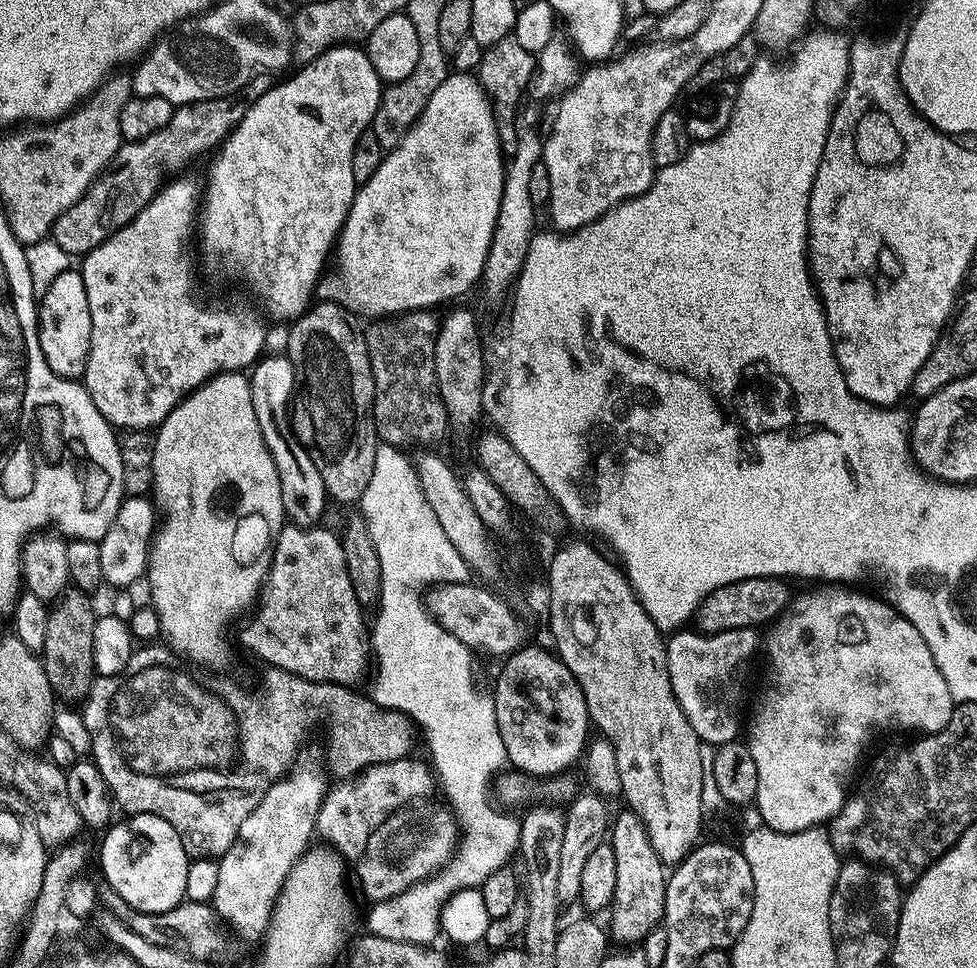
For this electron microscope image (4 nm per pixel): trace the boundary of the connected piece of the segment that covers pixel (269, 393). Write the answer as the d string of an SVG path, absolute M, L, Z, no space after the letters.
M287 355L268 356L256 361L250 369L250 398L254 398L254 414L258 417L258 427L262 429L262 438L266 438L266 446L270 450L270 458L274 458L274 466L278 466L278 482L282 486L282 506L284 515L289 521L301 526L316 526L321 523L320 515L324 512L324 503L329 503L328 491L324 489L322 474L318 474L318 466L310 458L310 454L300 445L298 438L292 433L290 405L296 391L296 368Z

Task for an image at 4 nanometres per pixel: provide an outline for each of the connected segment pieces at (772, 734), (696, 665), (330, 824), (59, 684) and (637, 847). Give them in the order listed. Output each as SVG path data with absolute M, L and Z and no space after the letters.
M828 586L825 592L812 592L809 596L804 597L802 600L797 599L795 603L791 605L790 611L783 618L777 619L775 621L772 634L766 638L766 652L768 648L768 660L772 663L772 668L774 671L780 675L780 692L772 692L764 700L764 705L760 708L760 713L752 720L752 729L748 732L748 737L746 737L746 743L750 754L754 754L754 763L758 766L758 794L756 795L754 801L754 808L760 811L760 816L767 827L772 828L775 832L801 832L807 828L814 828L817 826L824 826L831 821L833 816L837 816L844 806L844 801L848 799L850 795L850 787L848 788L848 783L852 780L852 775L856 772L856 767L860 764L860 759L864 756L864 751L868 748L868 743L872 740L872 735L875 732L916 732L915 734L931 734L942 730L946 726L946 722L950 722L952 717L952 710L954 707L954 701L952 695L950 694L950 686L946 686L946 678L942 678L942 670L938 670L938 666L934 662L934 654L930 654L930 646L926 646L926 642L922 642L922 634L918 634L918 630L914 630L914 626L906 617L901 616L899 612L896 611L895 607L891 603L882 604L876 602L872 598L864 598L860 594L848 594L845 592L845 587L842 586Z
M739 628L711 634L699 630L688 631L677 630L666 640L670 686L674 686L674 694L682 706L682 714L686 714L686 722L694 726L694 734L698 734L703 743L719 746L741 735L740 723L744 720L744 707L748 704L748 679L752 676L752 659L759 648L761 651L762 636L760 638L761 633L755 628Z
M412 759L375 764L361 772L359 776L349 776L333 783L325 792L316 819L315 835L319 839L321 836L328 843L325 845L335 852L337 857L345 861L348 859L349 862L359 860L360 855L366 850L370 834L374 834L374 830L382 826L382 822L386 822L386 818L390 818L392 812L397 812L413 800L433 795L434 773L431 767L423 759L422 761Z
M68 586L51 601L46 618L46 642L42 663L53 693L64 700L83 697L94 679L94 622L98 615L92 609L93 597L75 586Z
M623 810L624 812L615 813L614 819L610 824L610 843L614 850L614 858L616 859L616 885L614 885L614 898L610 905L610 913L612 912L612 928L610 924L610 936L613 941L617 940L617 945L632 946L642 942L646 938L646 934L650 934L650 930L661 927L664 919L664 895L666 894L666 865L658 858L658 854L654 854L654 846L650 844L650 834L646 834L646 826L642 822L642 818L638 818L638 814L631 810Z

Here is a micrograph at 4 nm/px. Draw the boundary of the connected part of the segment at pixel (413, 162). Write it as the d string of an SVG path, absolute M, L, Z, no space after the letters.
M455 71L447 76L430 96L430 102L426 104L426 110L422 112L416 125L404 136L398 147L391 149L385 155L384 161L374 172L374 178L370 182L359 185L356 197L350 206L344 226L338 233L338 250L340 248L340 276L344 279L344 292L348 295L347 303L351 311L356 314L365 312L368 316L395 317L397 314L411 314L417 310L432 310L435 304L447 305L456 302L459 296L464 296L477 283L481 283L484 275L484 263L490 250L490 242L494 234L494 226L498 218L498 206L502 202L502 190L504 189L504 175L506 173L506 160L502 155L499 138L496 134L495 122L492 117L492 109L489 99L481 87L477 77Z

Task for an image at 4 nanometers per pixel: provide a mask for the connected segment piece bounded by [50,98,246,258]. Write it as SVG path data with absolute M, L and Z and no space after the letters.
M240 98L180 106L173 111L170 122L166 122L166 126L158 130L158 134L121 143L111 167L101 172L88 193L56 220L50 233L51 239L68 252L69 257L84 257L122 226L129 224L152 201L159 191L162 182L160 178L167 168L178 166L212 147L215 149L227 140L238 121L244 117L245 107L245 101L240 101Z

